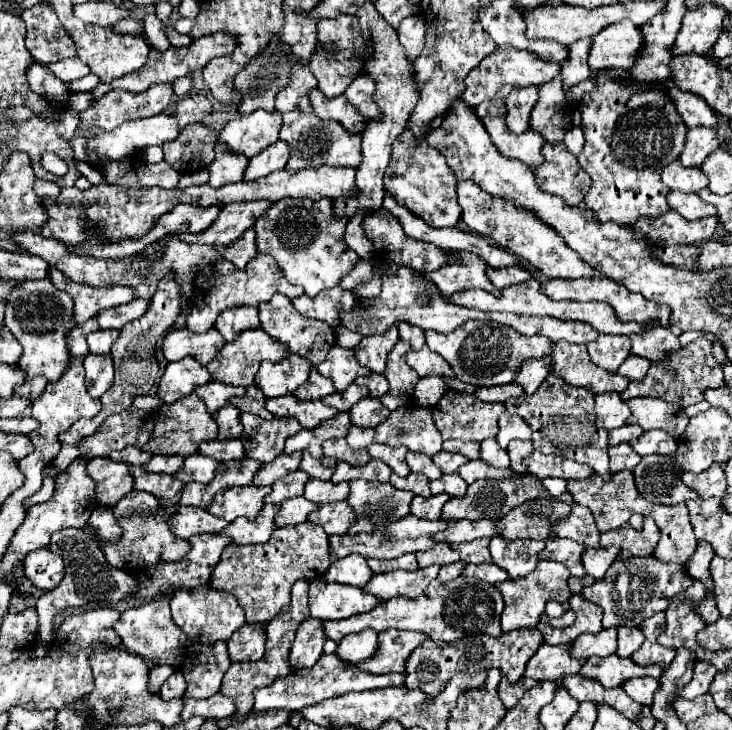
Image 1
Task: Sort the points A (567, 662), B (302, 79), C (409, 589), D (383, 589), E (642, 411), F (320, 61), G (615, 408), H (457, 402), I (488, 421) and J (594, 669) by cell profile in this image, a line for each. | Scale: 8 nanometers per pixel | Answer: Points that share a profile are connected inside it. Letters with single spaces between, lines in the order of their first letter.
A
B
C D
E
F
G
H I
J

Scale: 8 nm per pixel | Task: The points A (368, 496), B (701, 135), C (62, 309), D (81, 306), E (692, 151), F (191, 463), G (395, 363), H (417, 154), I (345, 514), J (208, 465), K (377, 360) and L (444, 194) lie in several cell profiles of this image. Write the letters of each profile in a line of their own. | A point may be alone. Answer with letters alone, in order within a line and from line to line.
A
B E
C
D
F J
G
H L
I
K

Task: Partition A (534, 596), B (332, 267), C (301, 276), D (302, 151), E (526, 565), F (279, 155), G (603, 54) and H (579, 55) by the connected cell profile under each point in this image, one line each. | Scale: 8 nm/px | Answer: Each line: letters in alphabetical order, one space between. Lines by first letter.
A
B C
D
E
F
G
H

